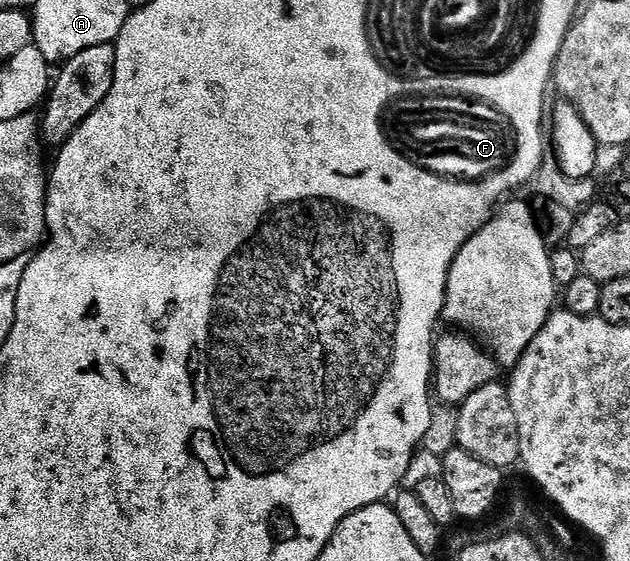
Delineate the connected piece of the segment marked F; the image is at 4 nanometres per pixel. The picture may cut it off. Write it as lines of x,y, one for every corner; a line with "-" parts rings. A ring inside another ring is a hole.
400,89
400,99
384,101
380,110
381,113
376,113
376,133
380,133
380,141
384,141
404,165
412,165
412,169
420,169
420,173
428,173
428,177
436,177
436,181
448,181
448,185
484,185
484,181
508,173
508,169
516,165
516,157
520,157
520,129
516,129
516,121
512,121
496,101
488,101
488,97
480,97
480,93
464,93
464,89
-
412,99
418,99
424,109
436,108
440,117
446,116
448,109
452,113
468,113
469,121
420,121
420,109

